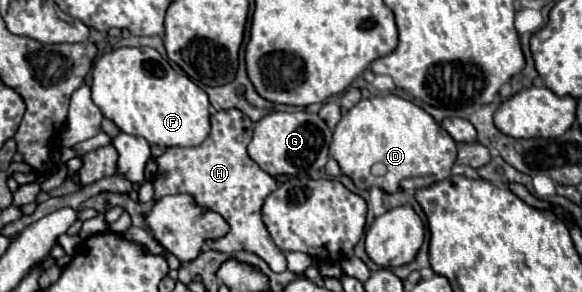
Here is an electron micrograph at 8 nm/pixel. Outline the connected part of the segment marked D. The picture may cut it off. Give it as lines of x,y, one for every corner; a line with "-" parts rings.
384,95
358,101
340,119
330,143
330,155
358,189
384,187
384,191
394,193
398,189
428,187
450,177
456,161
456,141
412,101

